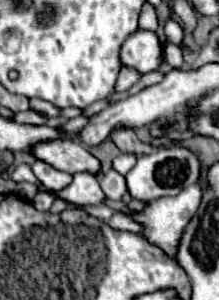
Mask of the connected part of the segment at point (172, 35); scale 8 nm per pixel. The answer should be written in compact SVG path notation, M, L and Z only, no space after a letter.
M168 16L166 24L164 24L164 32L166 32L166 36L168 36L174 44L182 46L182 28L180 28L180 24L178 24L178 20L176 20L174 16Z

